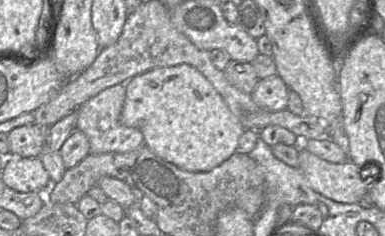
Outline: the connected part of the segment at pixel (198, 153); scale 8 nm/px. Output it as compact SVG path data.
M179 64L167 67L157 67L144 73L134 76L126 84L126 97L120 115L120 121L123 125L140 130L145 139L145 145L157 156L163 160L174 164L178 168L188 172L208 172L219 166L238 149L238 139L244 133L245 128L240 124L237 118L230 112L221 95L216 91L211 82L194 66L190 64Z

